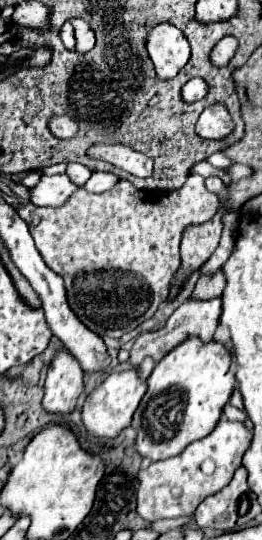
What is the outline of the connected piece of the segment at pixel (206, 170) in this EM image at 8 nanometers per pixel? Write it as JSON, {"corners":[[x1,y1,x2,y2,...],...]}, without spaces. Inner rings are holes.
{"corners":[[199,162,199,164,195,164,195,166,193,166,193,172,199,174,199,176,203,176,203,178,217,176,217,178,223,180,225,186,231,186,231,184,233,184,233,180,231,180,231,178,229,178,221,168,213,168,209,162]]}

